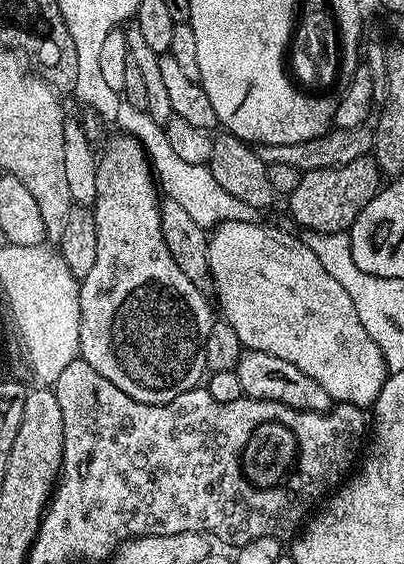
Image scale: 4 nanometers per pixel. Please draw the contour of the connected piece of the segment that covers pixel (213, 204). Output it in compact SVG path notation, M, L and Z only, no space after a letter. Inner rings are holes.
M122 102L115 123L116 126L121 126L118 128L124 134L132 135L134 139L140 141L146 155L149 156L149 165L153 168L156 182L159 184L164 198L177 202L194 219L195 225L212 229L227 221L252 223L258 218L258 208L243 205L243 201L235 201L235 197L231 197L231 193L227 193L227 189L222 189L219 181L215 181L215 177L211 177L208 166L190 165L187 161L182 161L171 150L164 126L156 123L140 106Z

